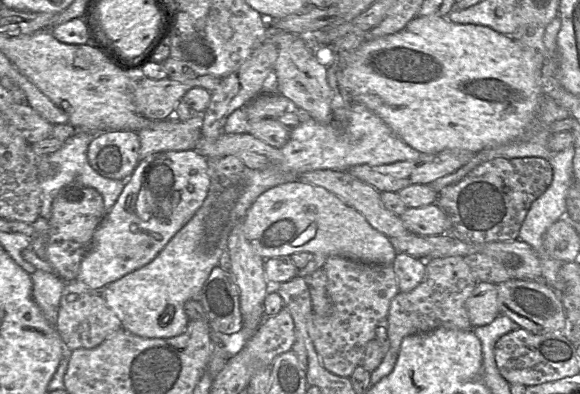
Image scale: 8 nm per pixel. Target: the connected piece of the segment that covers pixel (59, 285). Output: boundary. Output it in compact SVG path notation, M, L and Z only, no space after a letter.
M32 247L23 251L23 257L36 268L30 275L33 282L33 299L48 323L56 327L66 282L54 273L53 267L47 260L37 256Z

